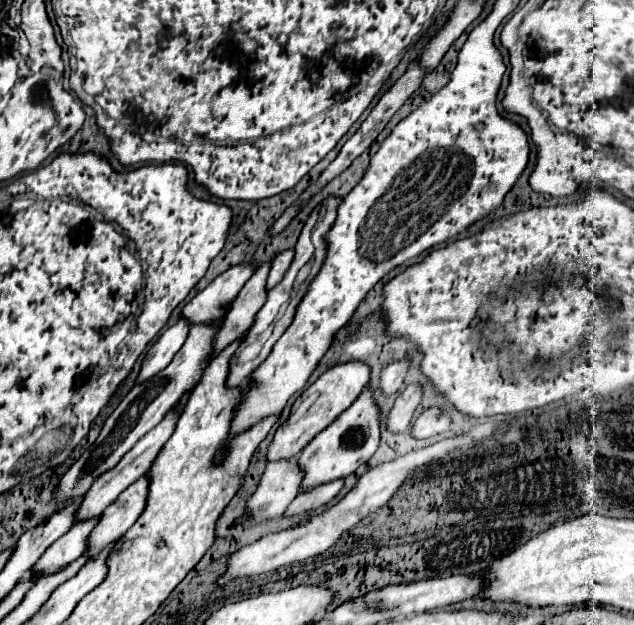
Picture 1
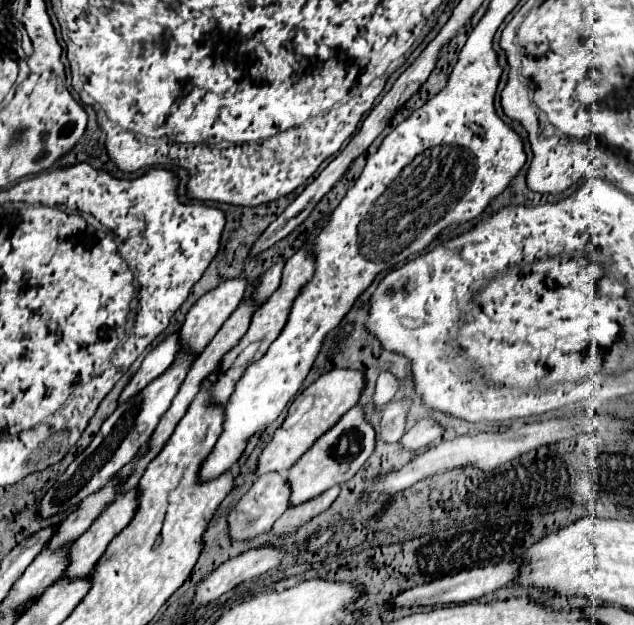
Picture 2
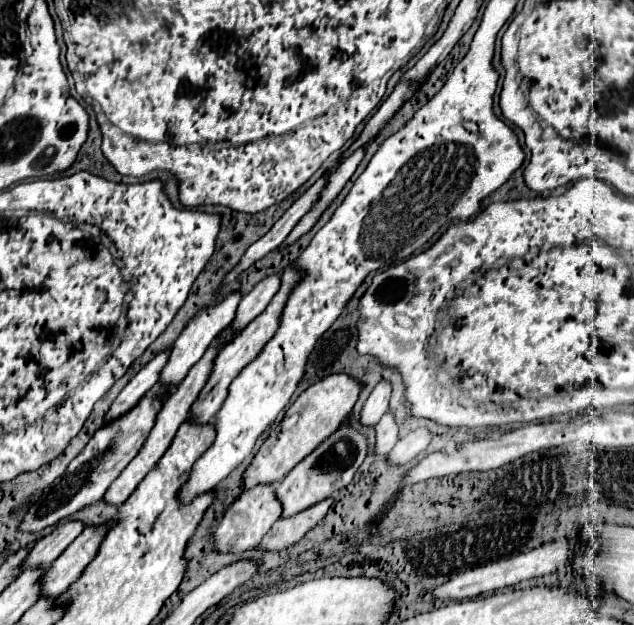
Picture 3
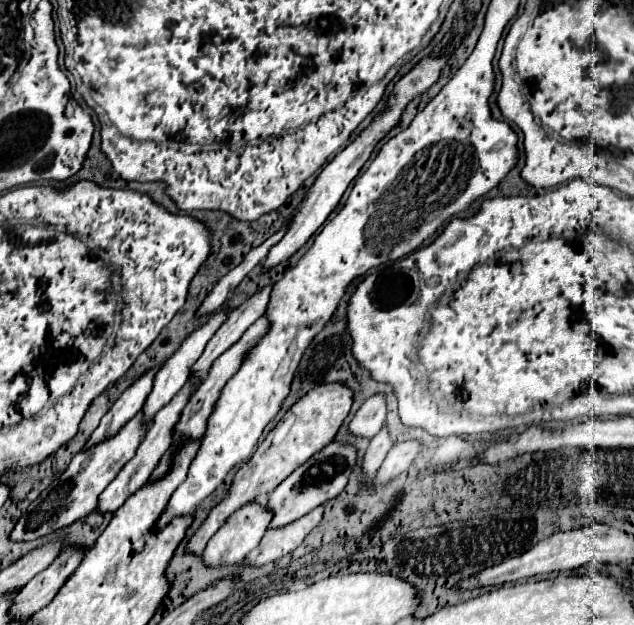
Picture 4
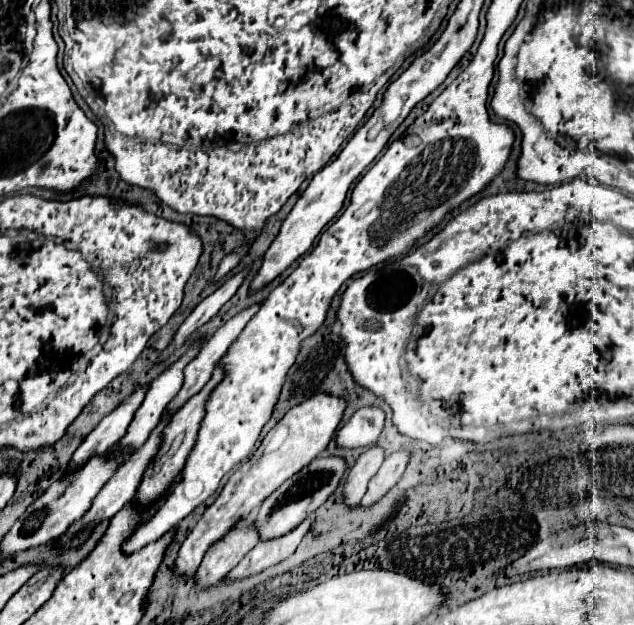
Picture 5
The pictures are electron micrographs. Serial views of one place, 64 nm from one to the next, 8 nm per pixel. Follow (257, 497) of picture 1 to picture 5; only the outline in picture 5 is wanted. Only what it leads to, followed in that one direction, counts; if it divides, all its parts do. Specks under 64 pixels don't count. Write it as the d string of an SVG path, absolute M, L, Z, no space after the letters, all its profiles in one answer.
M252 518L238 520L226 536L222 536L216 544L212 544L204 558L200 568L196 570L196 578L200 584L210 586L216 584L220 578L224 578L236 564L242 560L256 544L260 542L260 532L254 526Z

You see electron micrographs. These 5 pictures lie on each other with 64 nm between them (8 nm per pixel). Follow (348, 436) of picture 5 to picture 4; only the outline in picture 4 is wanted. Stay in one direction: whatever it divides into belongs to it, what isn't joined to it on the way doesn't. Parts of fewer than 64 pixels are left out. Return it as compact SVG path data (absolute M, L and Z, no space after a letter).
M384 394L370 396L360 406L354 420L350 422L350 432L354 436L374 438L374 432L378 432L382 428L384 420L386 420L386 398L384 398Z

